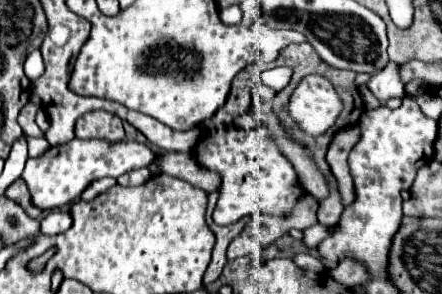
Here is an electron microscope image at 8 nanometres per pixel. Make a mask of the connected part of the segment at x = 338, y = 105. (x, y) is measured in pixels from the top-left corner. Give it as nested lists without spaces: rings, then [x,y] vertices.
[[[310,74],[301,79],[289,101],[289,113],[303,131],[319,135],[339,117],[343,103],[329,79]]]

